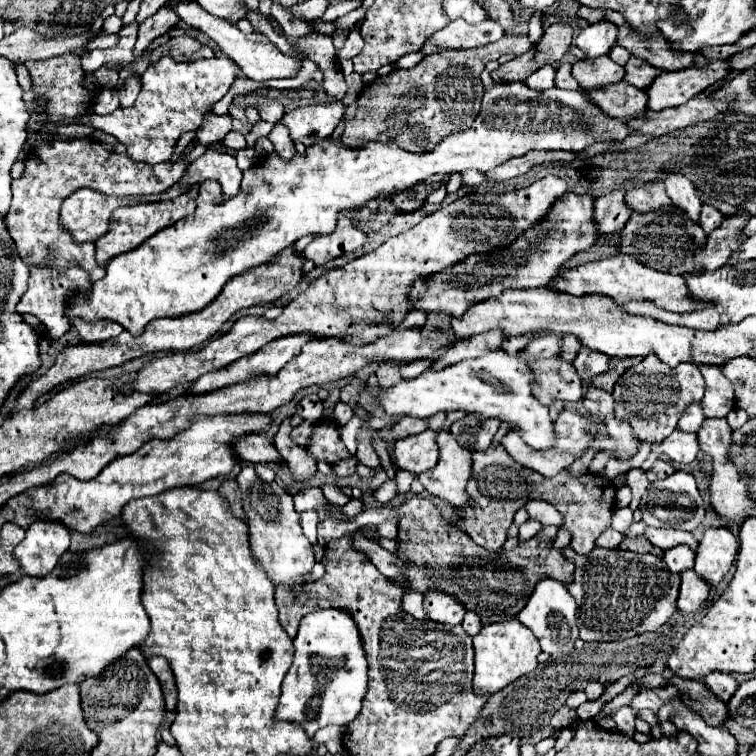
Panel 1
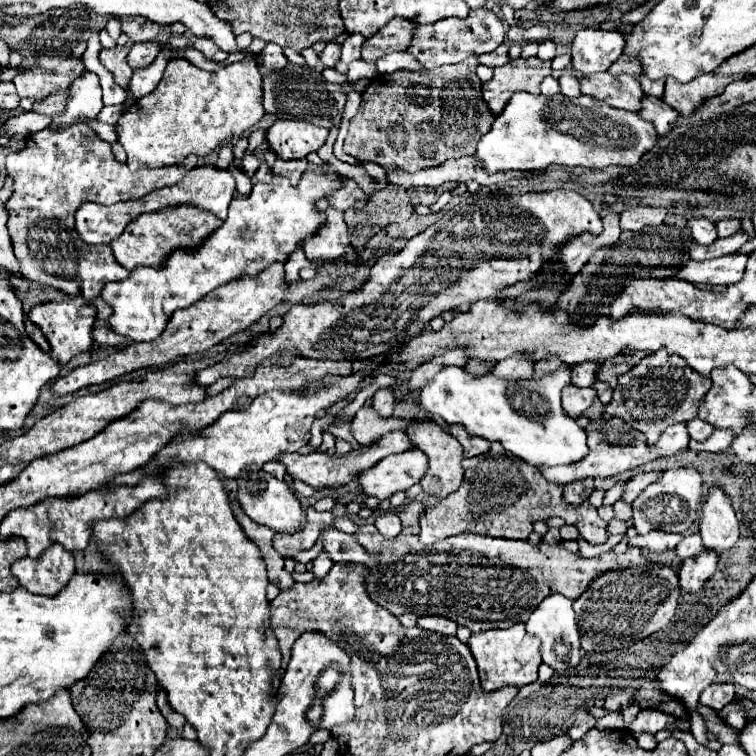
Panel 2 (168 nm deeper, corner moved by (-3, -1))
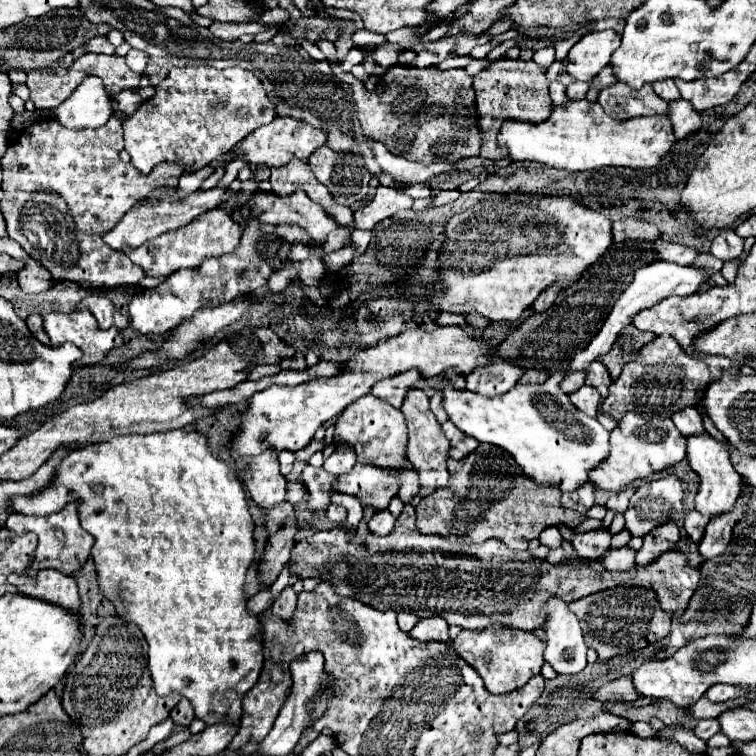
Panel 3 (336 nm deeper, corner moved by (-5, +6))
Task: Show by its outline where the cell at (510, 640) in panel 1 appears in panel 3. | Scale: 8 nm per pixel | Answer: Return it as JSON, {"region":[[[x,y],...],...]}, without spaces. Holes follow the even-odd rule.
{"region":[[[494,624],[486,630],[462,630],[452,646],[454,652],[482,676],[490,694],[504,694],[524,686],[532,676],[540,672],[544,664],[542,652],[546,648],[546,644],[536,634],[502,624]]]}

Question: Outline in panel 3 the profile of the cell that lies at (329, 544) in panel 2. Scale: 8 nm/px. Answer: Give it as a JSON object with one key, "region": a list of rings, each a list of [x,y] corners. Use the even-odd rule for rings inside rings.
{"region":[[[288,502],[288,504],[278,504],[274,506],[272,510],[268,510],[268,514],[264,516],[264,524],[266,528],[276,534],[280,530],[280,526],[284,526],[286,518],[296,518],[296,524],[298,524],[298,530],[300,530],[300,520],[298,520],[298,514],[294,510],[294,506]]]}

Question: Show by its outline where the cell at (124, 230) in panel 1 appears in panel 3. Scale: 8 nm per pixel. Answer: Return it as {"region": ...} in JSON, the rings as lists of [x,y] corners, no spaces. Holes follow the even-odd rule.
{"region":[[[214,208],[212,212],[206,212],[206,216],[200,216],[198,220],[194,220],[192,224],[182,226],[174,232],[166,232],[154,240],[148,240],[138,248],[124,246],[124,252],[134,264],[144,268],[148,276],[166,278],[180,268],[198,268],[204,258],[234,252],[238,242],[240,242],[240,226],[228,216],[226,210]]]}

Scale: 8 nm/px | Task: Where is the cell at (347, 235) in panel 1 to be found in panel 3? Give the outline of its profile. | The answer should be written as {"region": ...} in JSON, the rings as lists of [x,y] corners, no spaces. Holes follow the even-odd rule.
{"region":[[[296,190],[284,198],[268,194],[258,194],[252,212],[262,216],[264,224],[296,224],[312,238],[314,244],[326,242],[328,234],[338,230],[338,222],[322,206],[312,202],[306,192]]]}

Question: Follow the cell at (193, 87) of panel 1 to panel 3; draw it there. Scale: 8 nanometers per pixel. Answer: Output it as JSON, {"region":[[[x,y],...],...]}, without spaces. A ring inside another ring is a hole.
{"region":[[[212,66],[172,68],[156,86],[156,94],[124,120],[124,150],[142,174],[160,162],[178,162],[198,170],[230,152],[258,126],[272,122],[274,116],[274,104],[270,104],[262,82],[252,70],[240,66],[226,70]]]}

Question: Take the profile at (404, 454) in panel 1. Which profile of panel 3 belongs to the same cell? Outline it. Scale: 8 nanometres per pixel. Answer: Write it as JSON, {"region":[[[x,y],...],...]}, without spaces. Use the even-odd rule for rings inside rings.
{"region":[[[356,464],[348,474],[342,474],[336,478],[334,482],[334,490],[336,492],[346,492],[346,494],[354,494],[360,498],[362,506],[368,506],[372,504],[376,510],[384,510],[390,502],[392,496],[398,494],[398,488],[400,488],[400,476],[404,472],[398,472],[398,468],[380,468],[376,464]]]}

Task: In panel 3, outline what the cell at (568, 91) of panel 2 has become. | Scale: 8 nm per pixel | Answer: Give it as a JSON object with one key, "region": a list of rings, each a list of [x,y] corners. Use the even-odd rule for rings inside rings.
{"region":[[[574,82],[574,84],[570,84],[570,86],[566,88],[566,94],[568,94],[570,100],[578,100],[578,98],[584,98],[584,96],[586,96],[588,88],[590,88],[588,82]]]}

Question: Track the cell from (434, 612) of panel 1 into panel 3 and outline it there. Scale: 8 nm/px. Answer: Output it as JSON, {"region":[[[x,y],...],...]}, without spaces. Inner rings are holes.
{"region":[[[432,616],[432,618],[420,618],[418,624],[410,630],[410,636],[414,636],[416,640],[442,640],[448,642],[448,622],[440,616]]]}

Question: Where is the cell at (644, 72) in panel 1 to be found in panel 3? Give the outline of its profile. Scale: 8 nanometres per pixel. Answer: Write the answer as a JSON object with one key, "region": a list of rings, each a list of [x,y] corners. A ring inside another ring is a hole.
{"region":[[[658,80],[658,82],[652,84],[652,88],[654,88],[654,92],[656,92],[660,98],[664,98],[666,102],[680,98],[680,92],[678,92],[674,80]]]}

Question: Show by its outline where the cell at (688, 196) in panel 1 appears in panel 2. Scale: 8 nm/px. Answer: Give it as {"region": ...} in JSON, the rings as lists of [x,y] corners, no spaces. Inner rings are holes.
{"region":[[[692,219],[692,221],[688,221],[688,227],[692,229],[694,241],[698,245],[712,245],[718,239],[716,227],[708,219]]]}

